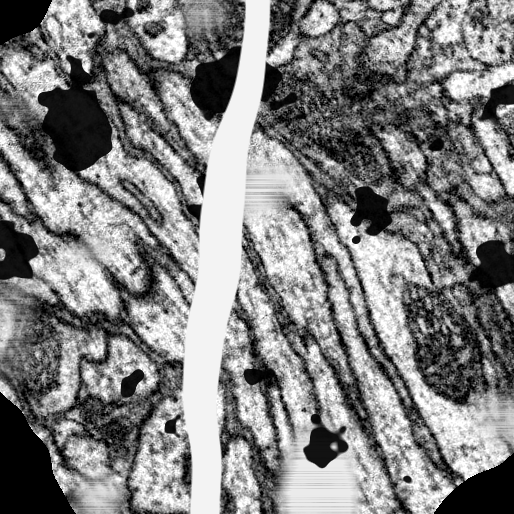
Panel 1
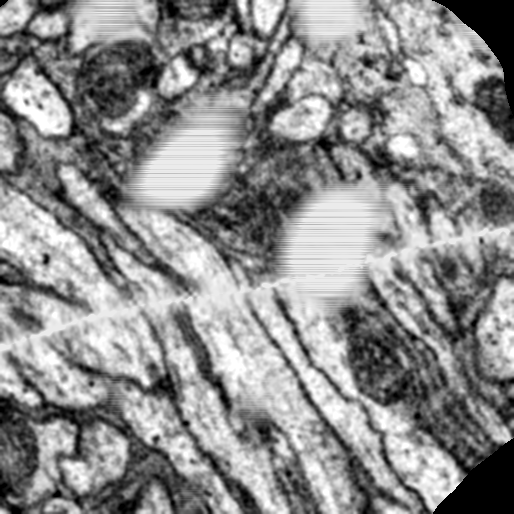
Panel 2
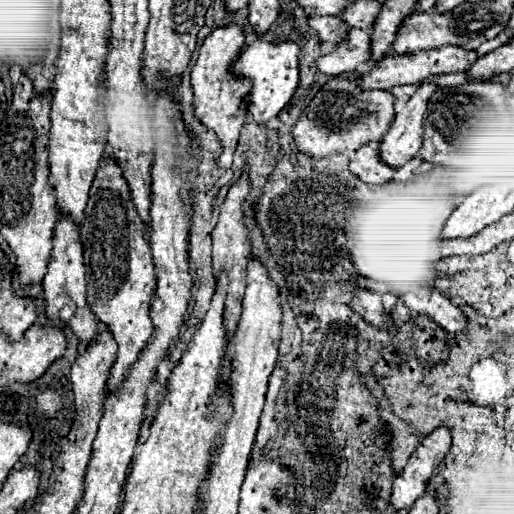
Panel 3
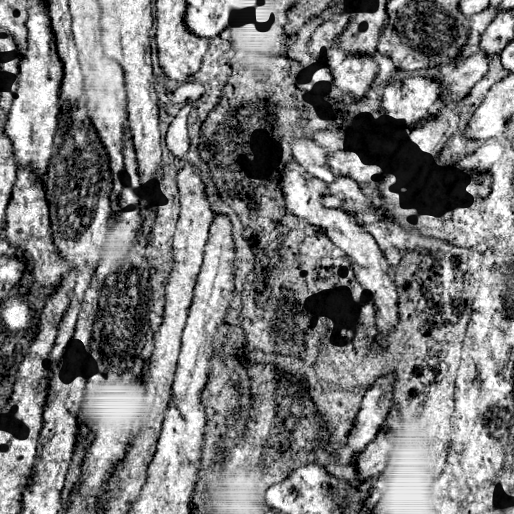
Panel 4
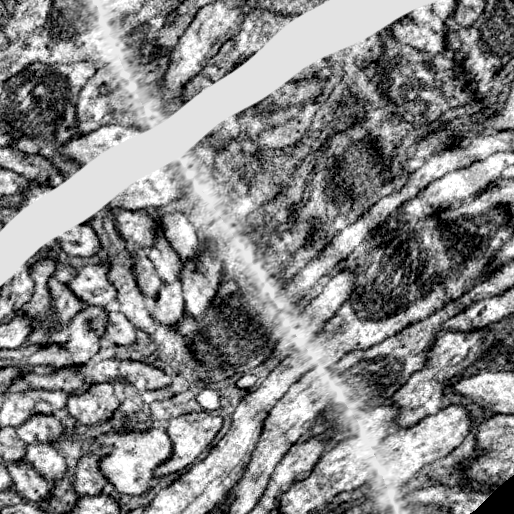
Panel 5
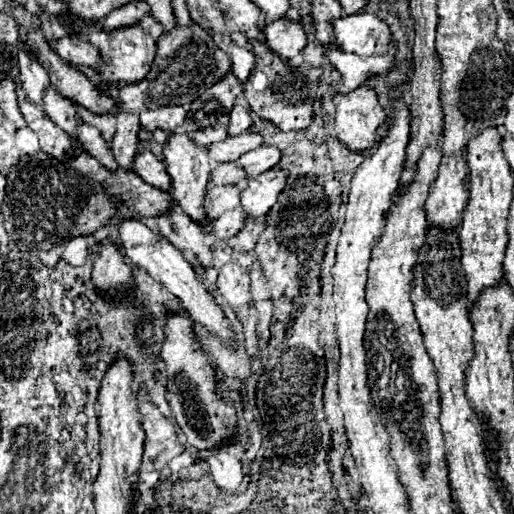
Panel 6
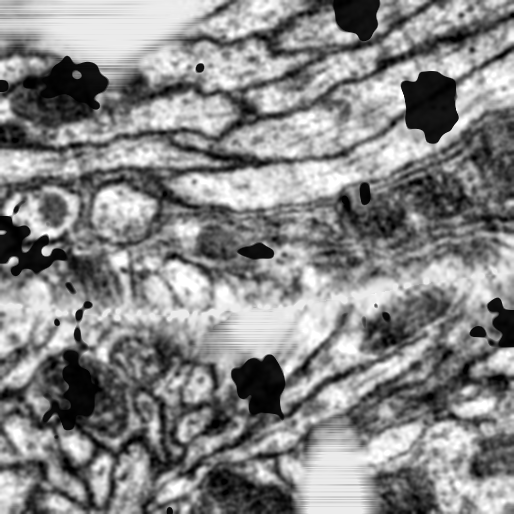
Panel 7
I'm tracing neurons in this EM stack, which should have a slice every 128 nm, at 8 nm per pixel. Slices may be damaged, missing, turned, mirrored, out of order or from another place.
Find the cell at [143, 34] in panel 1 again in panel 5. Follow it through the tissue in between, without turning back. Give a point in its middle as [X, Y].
[129, 466]

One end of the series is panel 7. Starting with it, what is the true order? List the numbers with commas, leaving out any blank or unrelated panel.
7, 6, 5, 4, 3, 2, 1

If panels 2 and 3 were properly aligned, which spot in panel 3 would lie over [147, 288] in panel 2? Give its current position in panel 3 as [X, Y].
[219, 274]

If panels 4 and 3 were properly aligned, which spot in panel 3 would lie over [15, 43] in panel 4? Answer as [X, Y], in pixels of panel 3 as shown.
[47, 129]

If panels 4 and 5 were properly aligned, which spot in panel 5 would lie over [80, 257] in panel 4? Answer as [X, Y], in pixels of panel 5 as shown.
[392, 351]

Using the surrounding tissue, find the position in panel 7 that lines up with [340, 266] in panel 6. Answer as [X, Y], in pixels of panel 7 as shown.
[257, 206]

